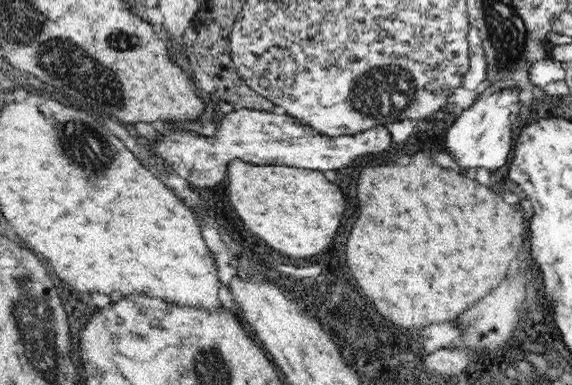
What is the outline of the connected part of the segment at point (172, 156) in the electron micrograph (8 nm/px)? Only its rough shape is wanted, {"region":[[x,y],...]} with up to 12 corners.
{"region":[[236,108],[213,136],[173,130],[155,154],[200,188],[239,159],[338,170],[391,148],[377,126],[321,134]]}

